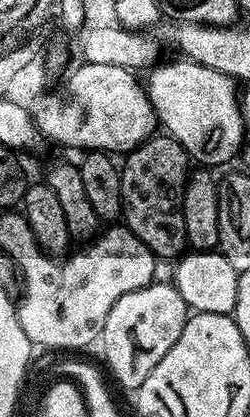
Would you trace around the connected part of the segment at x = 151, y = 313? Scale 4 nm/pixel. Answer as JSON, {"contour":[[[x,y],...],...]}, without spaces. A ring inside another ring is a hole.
{"contour":[[[173,284],[145,285],[140,291],[128,291],[128,295],[120,295],[108,311],[108,319],[100,326],[100,345],[106,356],[106,365],[114,372],[114,377],[130,391],[137,391],[152,375],[152,367],[168,355],[168,351],[180,339],[180,331],[184,331],[188,310],[180,291]]]}

